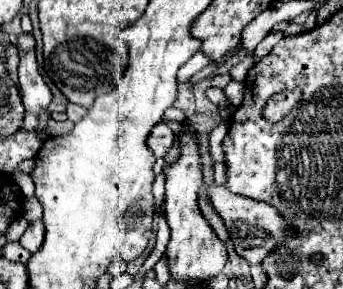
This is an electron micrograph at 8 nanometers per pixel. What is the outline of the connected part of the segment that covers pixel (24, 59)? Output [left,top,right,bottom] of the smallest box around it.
[18,49,52,131]

